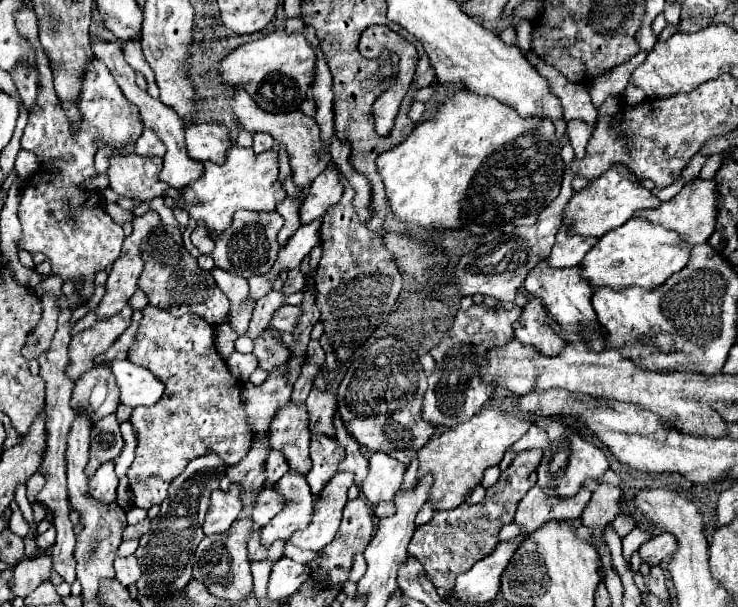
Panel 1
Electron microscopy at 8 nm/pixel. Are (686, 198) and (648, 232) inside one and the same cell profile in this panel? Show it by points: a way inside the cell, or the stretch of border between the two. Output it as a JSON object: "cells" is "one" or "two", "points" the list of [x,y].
{"cells":"two","points":[[636,216],[645,218],[651,223],[659,224],[665,227],[665,229],[678,231],[680,238],[691,247]]}

